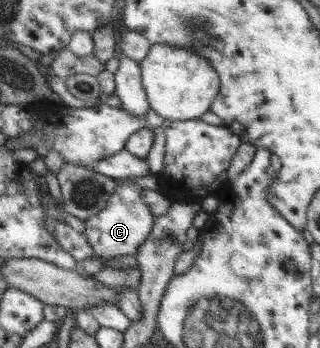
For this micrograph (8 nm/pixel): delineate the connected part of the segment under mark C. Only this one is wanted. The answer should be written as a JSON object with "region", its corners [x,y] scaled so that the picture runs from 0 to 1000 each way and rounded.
{"region":[[[406,511],[363,514],[363,549],[331,575],[322,603],[291,629],[266,635],[272,690],[294,733],[328,750],[363,736],[428,736],[434,707],[459,690],[472,667],[484,621],[456,595],[444,572],[444,537],[428,534]]]}

